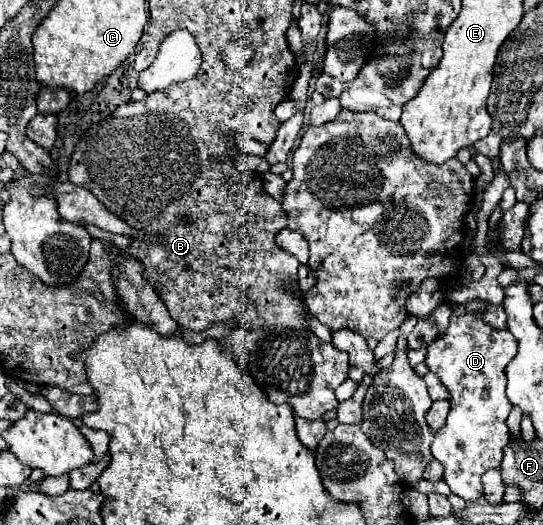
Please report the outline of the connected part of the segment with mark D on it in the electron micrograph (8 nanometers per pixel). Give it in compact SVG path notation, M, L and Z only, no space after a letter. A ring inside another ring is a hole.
M473 312L461 316L453 314L447 330L429 346L425 360L429 370L439 376L453 396L447 424L435 434L431 452L433 458L443 464L443 478L451 492L467 502L483 498L481 476L491 468L499 468L503 446L509 442L509 428L505 420L511 410L511 402L505 394L505 366L517 354L517 340L509 330L483 326L487 324L483 324L483 320L479 320L479 316ZM471 324L479 324L481 330L473 328Z

